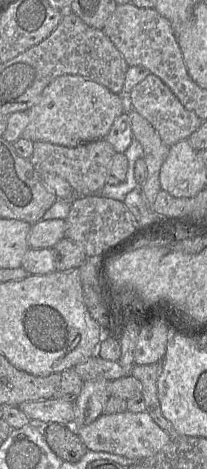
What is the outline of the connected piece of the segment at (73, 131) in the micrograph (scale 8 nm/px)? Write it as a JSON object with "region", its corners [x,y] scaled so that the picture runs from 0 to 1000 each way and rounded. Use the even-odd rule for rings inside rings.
{"region":[[[300,160],[203,196],[184,217],[135,237],[140,262],[106,294],[314,313],[507,296],[551,256],[594,241],[580,205],[507,183],[386,160]]]}

